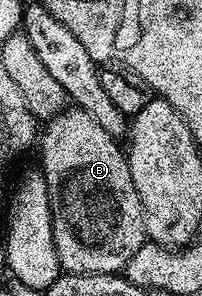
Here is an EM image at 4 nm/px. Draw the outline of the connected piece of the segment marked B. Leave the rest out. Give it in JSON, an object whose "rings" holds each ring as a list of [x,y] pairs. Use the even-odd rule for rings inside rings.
{"rings":[[[68,106],[63,111],[58,112],[52,120],[46,121],[44,130],[37,140],[37,149],[39,148],[39,160],[41,171],[47,189],[49,190],[49,206],[51,207],[51,221],[53,222],[53,242],[57,246],[57,258],[59,259],[59,267],[64,273],[74,274],[77,272],[110,272],[119,274],[124,271],[129,262],[129,258],[133,258],[133,254],[137,254],[137,250],[145,242],[145,233],[143,231],[143,207],[141,206],[141,198],[137,194],[137,190],[133,186],[133,178],[129,174],[129,166],[127,165],[127,157],[124,149],[121,147],[120,141],[114,136],[105,134],[103,127],[98,124],[94,118],[89,118],[89,114],[85,114],[85,110]]]}

